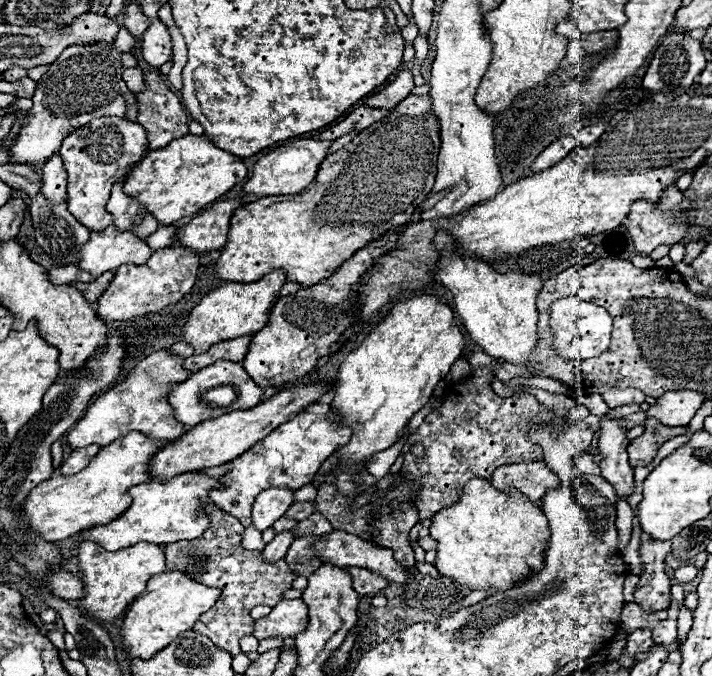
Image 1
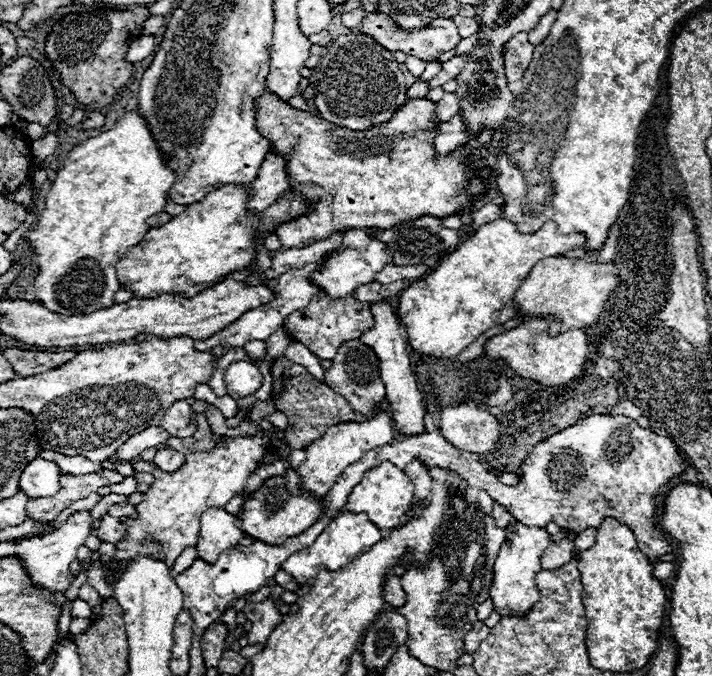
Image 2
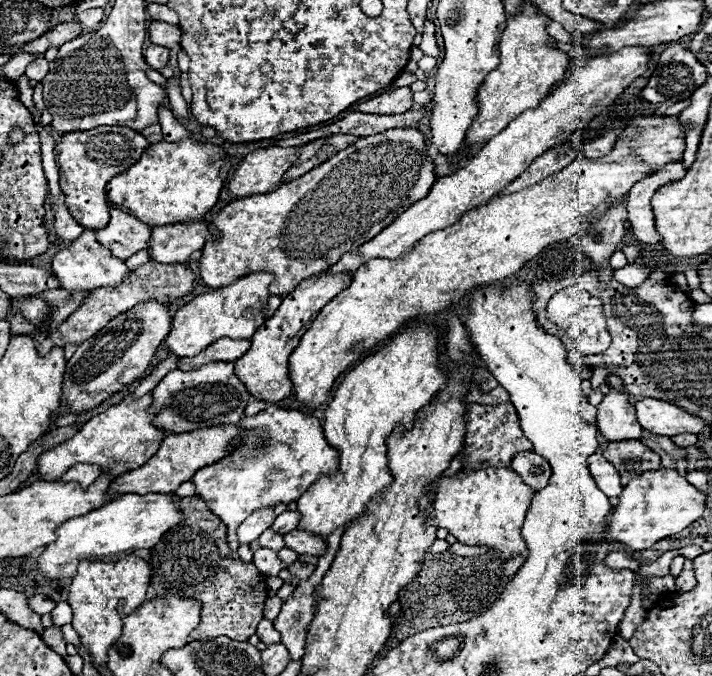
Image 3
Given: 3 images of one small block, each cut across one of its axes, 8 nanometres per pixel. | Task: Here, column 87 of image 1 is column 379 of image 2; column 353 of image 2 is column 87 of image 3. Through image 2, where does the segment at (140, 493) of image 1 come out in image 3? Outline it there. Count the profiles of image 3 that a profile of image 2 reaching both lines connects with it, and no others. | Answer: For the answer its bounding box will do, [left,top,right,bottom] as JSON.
[38,494,182,580]

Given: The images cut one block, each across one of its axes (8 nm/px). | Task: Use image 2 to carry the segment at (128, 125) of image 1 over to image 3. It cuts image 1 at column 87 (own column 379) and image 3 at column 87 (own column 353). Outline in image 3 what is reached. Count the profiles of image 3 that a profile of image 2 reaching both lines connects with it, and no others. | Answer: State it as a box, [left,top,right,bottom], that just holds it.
[54,126,148,230]

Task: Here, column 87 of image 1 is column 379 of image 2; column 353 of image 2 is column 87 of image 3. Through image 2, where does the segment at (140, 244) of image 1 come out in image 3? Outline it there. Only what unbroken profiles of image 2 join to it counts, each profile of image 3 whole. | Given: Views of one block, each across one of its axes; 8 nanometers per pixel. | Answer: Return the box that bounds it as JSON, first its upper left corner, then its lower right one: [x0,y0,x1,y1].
[52,230,128,292]

